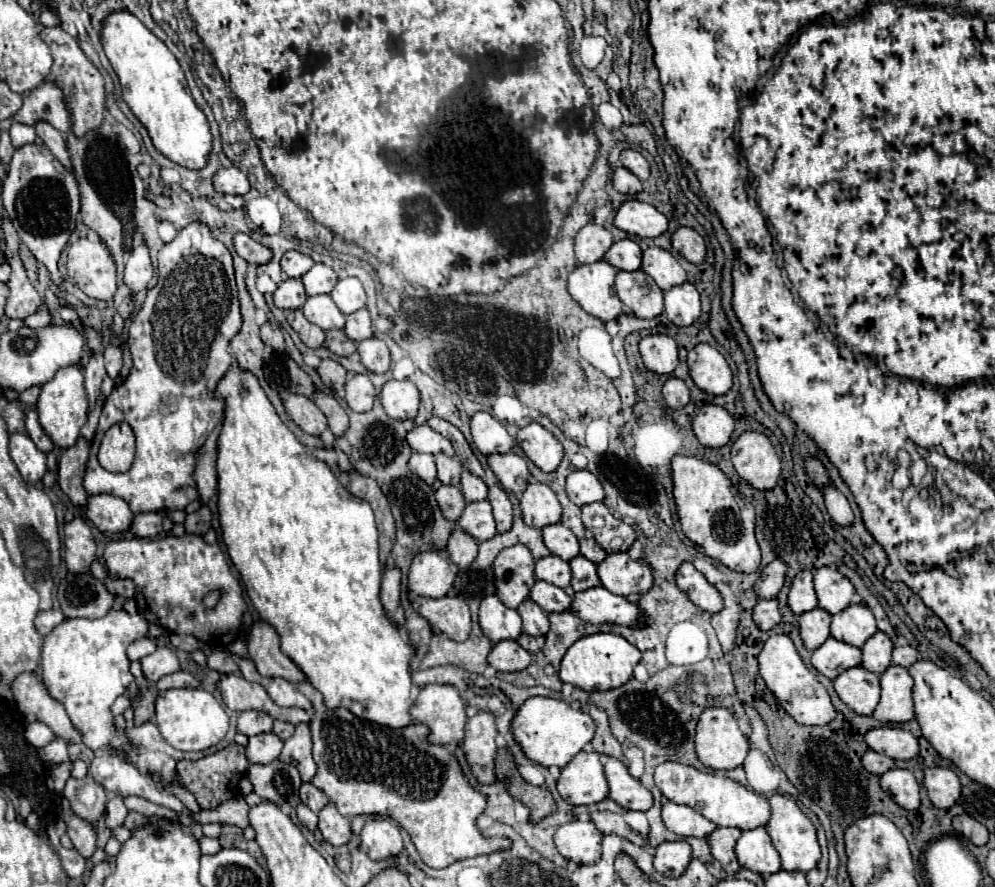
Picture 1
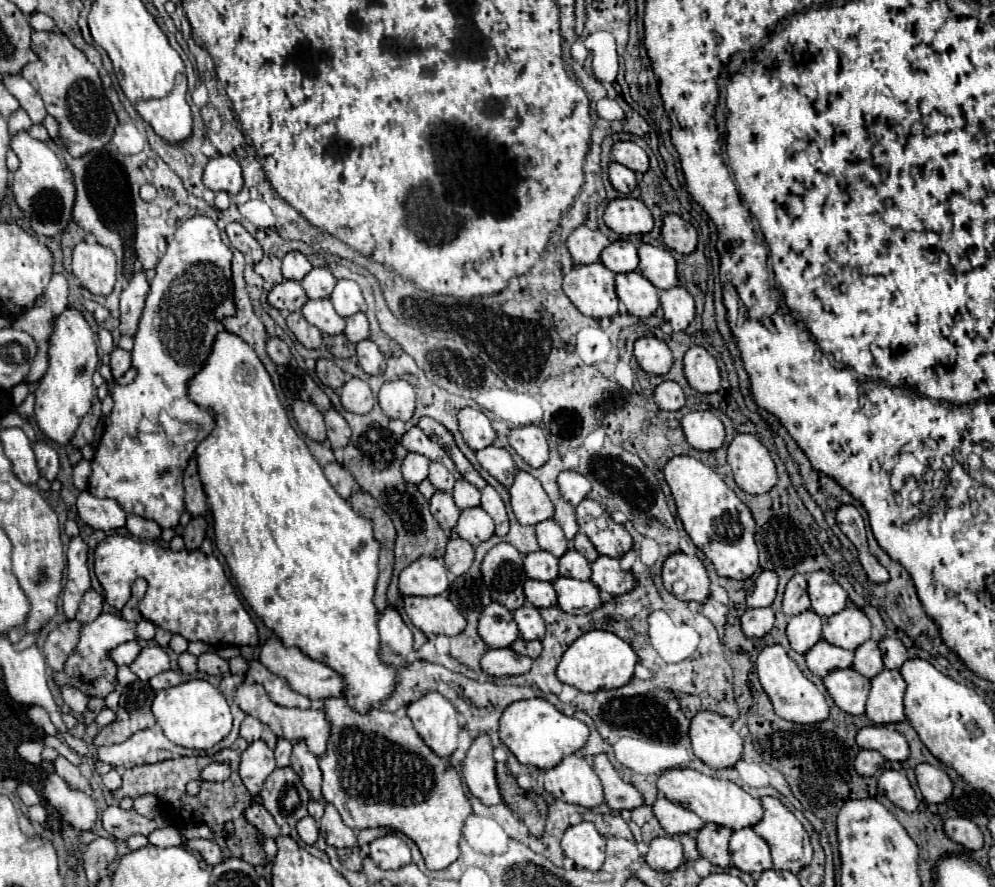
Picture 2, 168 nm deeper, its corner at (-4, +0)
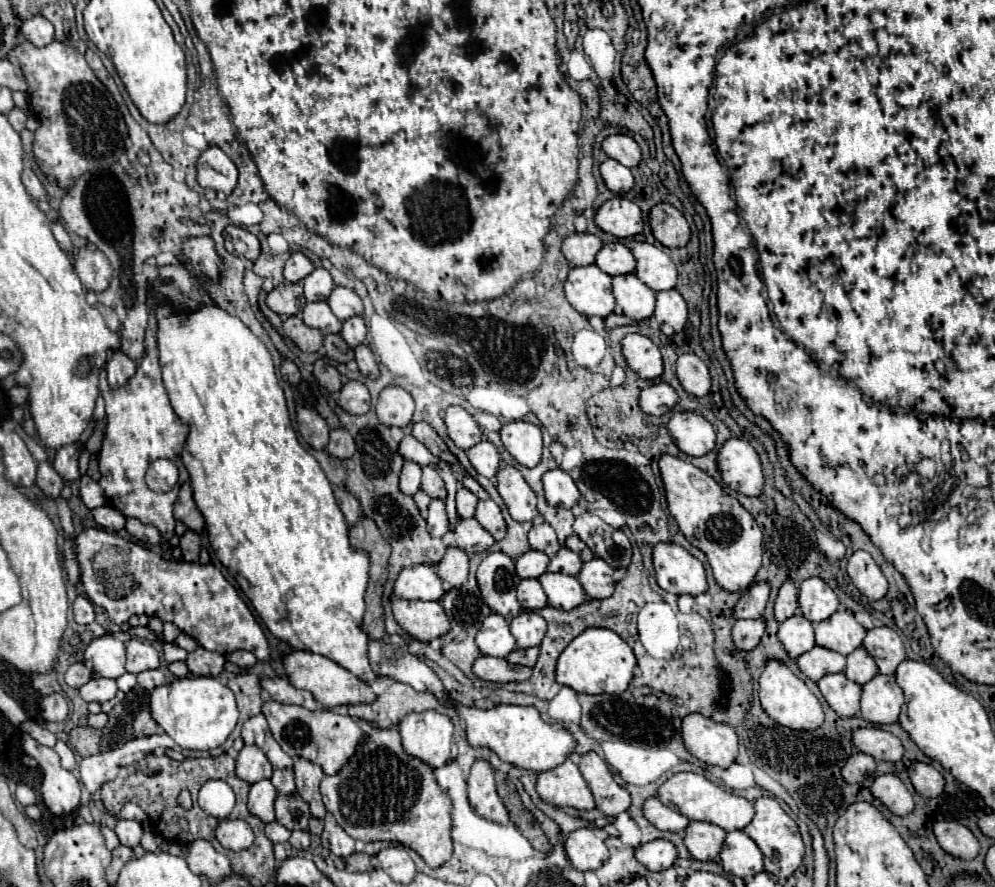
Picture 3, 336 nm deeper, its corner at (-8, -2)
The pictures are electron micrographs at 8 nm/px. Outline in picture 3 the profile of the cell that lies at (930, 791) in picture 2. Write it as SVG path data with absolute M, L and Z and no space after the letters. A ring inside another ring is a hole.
M912 762L908 766L908 778L920 796L934 798L944 792L944 778L932 764Z

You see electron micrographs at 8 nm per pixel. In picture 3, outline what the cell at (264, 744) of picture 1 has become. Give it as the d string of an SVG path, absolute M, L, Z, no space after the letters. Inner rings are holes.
M244 746L236 758L236 776L254 784L272 776L272 764L258 746Z

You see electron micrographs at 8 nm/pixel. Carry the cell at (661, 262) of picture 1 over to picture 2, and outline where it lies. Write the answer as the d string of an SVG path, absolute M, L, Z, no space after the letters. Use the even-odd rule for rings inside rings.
M642 244L638 248L638 258L640 258L640 272L660 290L674 288L678 286L678 276L676 276L676 260L672 254L664 248L654 248L650 244Z

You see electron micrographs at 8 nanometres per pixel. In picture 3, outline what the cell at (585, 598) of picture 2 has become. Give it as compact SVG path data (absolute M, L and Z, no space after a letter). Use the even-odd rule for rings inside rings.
M546 572L546 574L542 574L542 578L538 578L538 582L542 584L542 588L548 596L548 604L558 610L572 610L572 608L580 606L586 598L578 578L574 578L574 576Z

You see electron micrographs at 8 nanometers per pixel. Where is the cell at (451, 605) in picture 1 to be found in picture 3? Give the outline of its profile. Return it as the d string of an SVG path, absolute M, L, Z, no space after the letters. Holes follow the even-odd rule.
M394 598L392 614L404 632L422 642L440 638L450 628L450 620L440 602Z

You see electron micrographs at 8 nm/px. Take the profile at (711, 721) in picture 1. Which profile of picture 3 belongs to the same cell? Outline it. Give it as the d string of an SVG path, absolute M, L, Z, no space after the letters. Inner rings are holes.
M688 714L682 720L686 750L704 764L728 768L738 754L738 736L732 726L718 724L702 714Z

